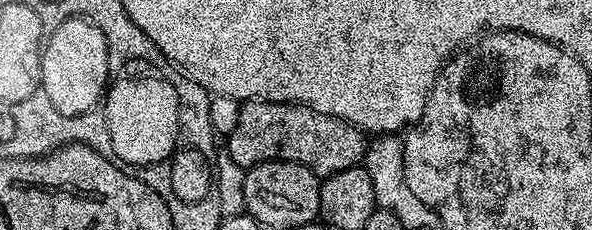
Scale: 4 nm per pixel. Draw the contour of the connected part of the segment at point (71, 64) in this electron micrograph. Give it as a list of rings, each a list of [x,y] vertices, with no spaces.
[[[77,17],[64,21],[59,38],[63,41],[52,44],[45,52],[48,97],[56,99],[56,107],[60,107],[60,111],[68,111],[68,115],[72,115],[72,111],[80,111],[80,105],[88,107],[93,97],[105,94],[112,73],[109,49],[101,30],[84,24]]]

